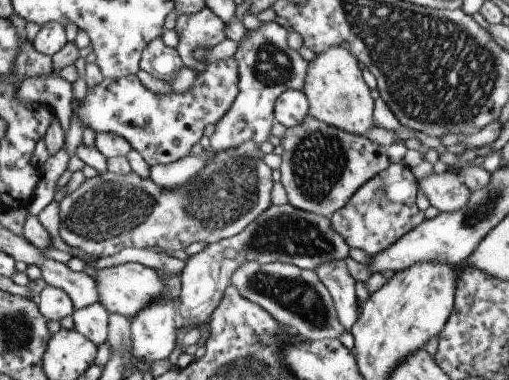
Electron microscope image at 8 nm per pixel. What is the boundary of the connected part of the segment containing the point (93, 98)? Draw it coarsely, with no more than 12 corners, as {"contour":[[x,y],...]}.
{"contour":[[234,58],[188,93],[103,78],[73,114],[150,167],[191,154],[238,95]]}

